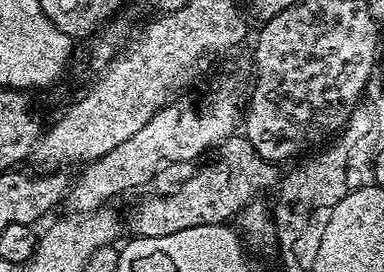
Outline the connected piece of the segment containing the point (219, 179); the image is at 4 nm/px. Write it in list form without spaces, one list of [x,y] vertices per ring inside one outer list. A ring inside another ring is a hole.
[[[235,134],[229,136],[227,140],[210,149],[204,159],[197,165],[198,169],[179,186],[175,192],[170,192],[167,196],[150,196],[147,200],[142,200],[139,204],[134,204],[124,212],[124,228],[130,231],[131,237],[147,236],[156,238],[164,234],[176,234],[176,230],[192,230],[192,226],[208,226],[209,224],[224,224],[233,221],[241,212],[245,204],[251,200],[261,197],[262,191],[271,190],[279,183],[280,171],[273,161],[264,160],[260,154],[246,140],[245,135]]]

